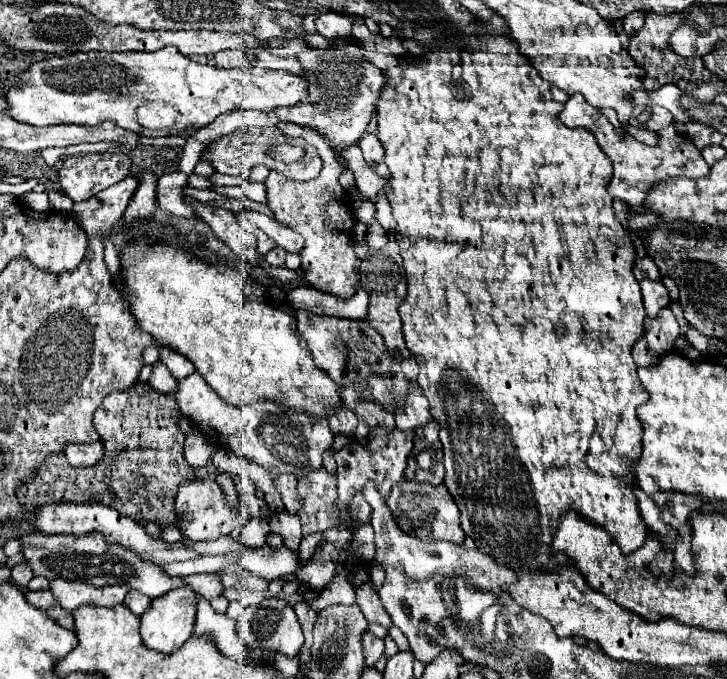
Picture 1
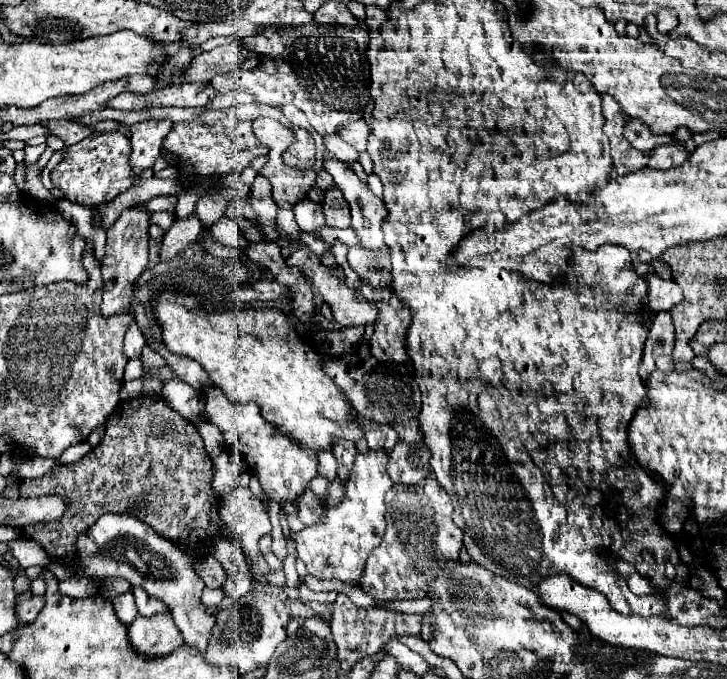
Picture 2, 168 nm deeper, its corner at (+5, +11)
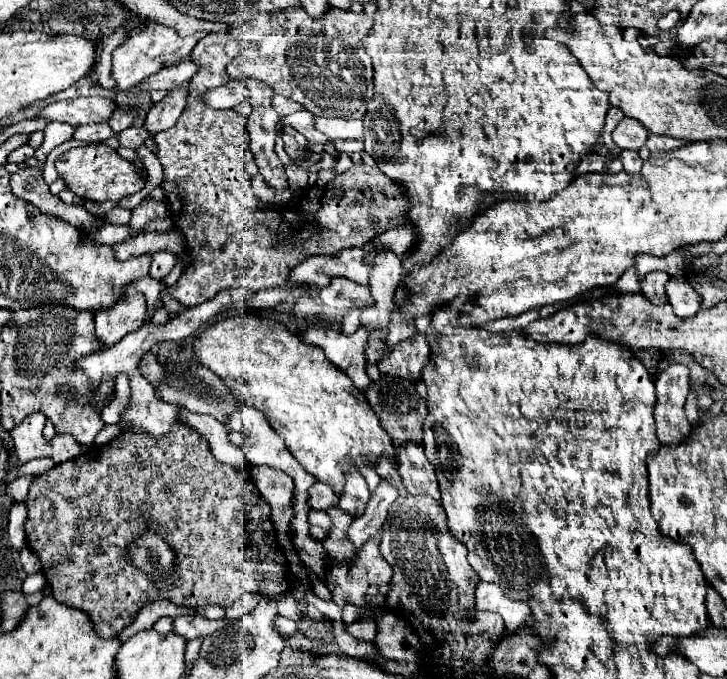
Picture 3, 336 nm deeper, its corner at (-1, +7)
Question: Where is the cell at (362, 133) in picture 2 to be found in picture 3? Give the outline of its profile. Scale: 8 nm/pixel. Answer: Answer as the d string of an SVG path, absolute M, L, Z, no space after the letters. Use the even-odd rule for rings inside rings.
M314 117L314 127L322 131L328 139L362 139L362 121L344 121L344 119L326 119Z

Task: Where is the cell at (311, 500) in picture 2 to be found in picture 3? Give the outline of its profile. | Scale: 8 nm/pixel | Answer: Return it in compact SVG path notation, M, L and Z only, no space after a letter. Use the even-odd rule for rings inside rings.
M328 539L324 543L324 549L328 551L330 557L334 557L336 561L342 561L342 563L344 563L344 559L348 563L352 557L356 557L356 549L346 539Z

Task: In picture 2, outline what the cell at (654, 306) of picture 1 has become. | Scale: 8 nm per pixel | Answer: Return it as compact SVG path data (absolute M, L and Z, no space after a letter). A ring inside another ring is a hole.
M654 273L646 275L646 283L650 287L650 297L648 297L648 305L652 311L660 313L660 311L670 311L676 303L682 301L682 291L674 281L664 281Z

